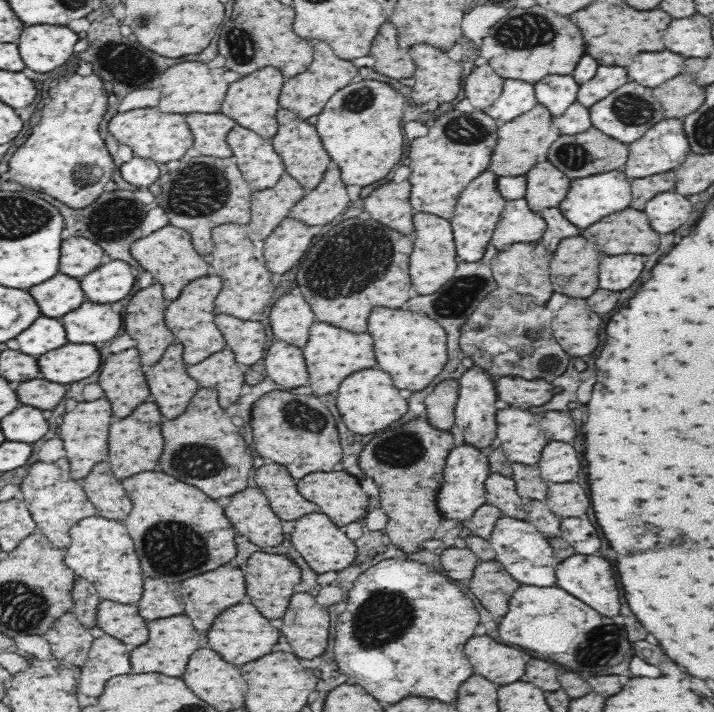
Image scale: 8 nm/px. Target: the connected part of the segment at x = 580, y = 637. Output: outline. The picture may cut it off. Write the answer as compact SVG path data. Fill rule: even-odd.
M520 586L510 600L508 614L498 626L498 636L504 644L528 648L544 658L552 658L558 664L568 666L574 672L588 672L594 676L602 676L608 668L618 666L630 650L626 630L618 620L594 612L582 600L576 600L562 588L554 586Z

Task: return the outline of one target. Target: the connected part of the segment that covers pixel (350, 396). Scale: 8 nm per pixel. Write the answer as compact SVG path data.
M364 368L348 376L338 388L336 404L338 404L338 410L342 412L340 416L348 426L348 430L356 434L372 434L376 430L384 430L400 416L404 416L404 412L408 412L408 402L394 388L388 372L374 370L374 368Z

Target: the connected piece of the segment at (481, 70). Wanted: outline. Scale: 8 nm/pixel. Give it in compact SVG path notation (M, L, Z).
M486 64L472 70L472 74L464 82L464 92L474 108L484 110L492 106L494 100L500 96L502 84L504 84L504 79L494 74L494 70Z

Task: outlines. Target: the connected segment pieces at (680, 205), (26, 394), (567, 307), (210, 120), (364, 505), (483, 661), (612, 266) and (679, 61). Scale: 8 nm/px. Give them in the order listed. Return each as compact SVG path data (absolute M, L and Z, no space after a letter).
M660 192L646 204L646 214L656 232L666 234L682 226L692 212L692 202L676 192Z
M28 380L28 382L22 382L16 392L22 404L28 404L40 410L54 410L58 402L62 402L66 388L62 384L54 384L48 380Z
M553 292L548 300L548 308L556 312L556 320L552 320L552 332L568 354L584 356L596 348L604 320L592 312L588 300L572 300Z
M188 114L188 126L194 134L194 148L204 156L228 158L233 155L226 136L234 124L237 122L224 114Z
M344 470L342 472L314 472L314 474L304 476L302 480L296 480L296 484L298 484L300 494L306 500L318 504L320 512L329 516L329 519L339 528L362 518L368 510L368 496L360 488L360 482L354 476L346 474Z
M472 636L466 644L466 656L474 666L474 672L494 684L512 684L520 680L526 662L530 660L522 650L498 644L488 636Z
M622 254L622 256L606 256L600 262L600 288L604 290L626 290L634 280L640 278L644 270L646 256L638 254Z
M668 50L644 52L636 56L636 60L628 66L628 78L648 88L654 88L674 78L682 70L684 70L684 58L674 52Z

